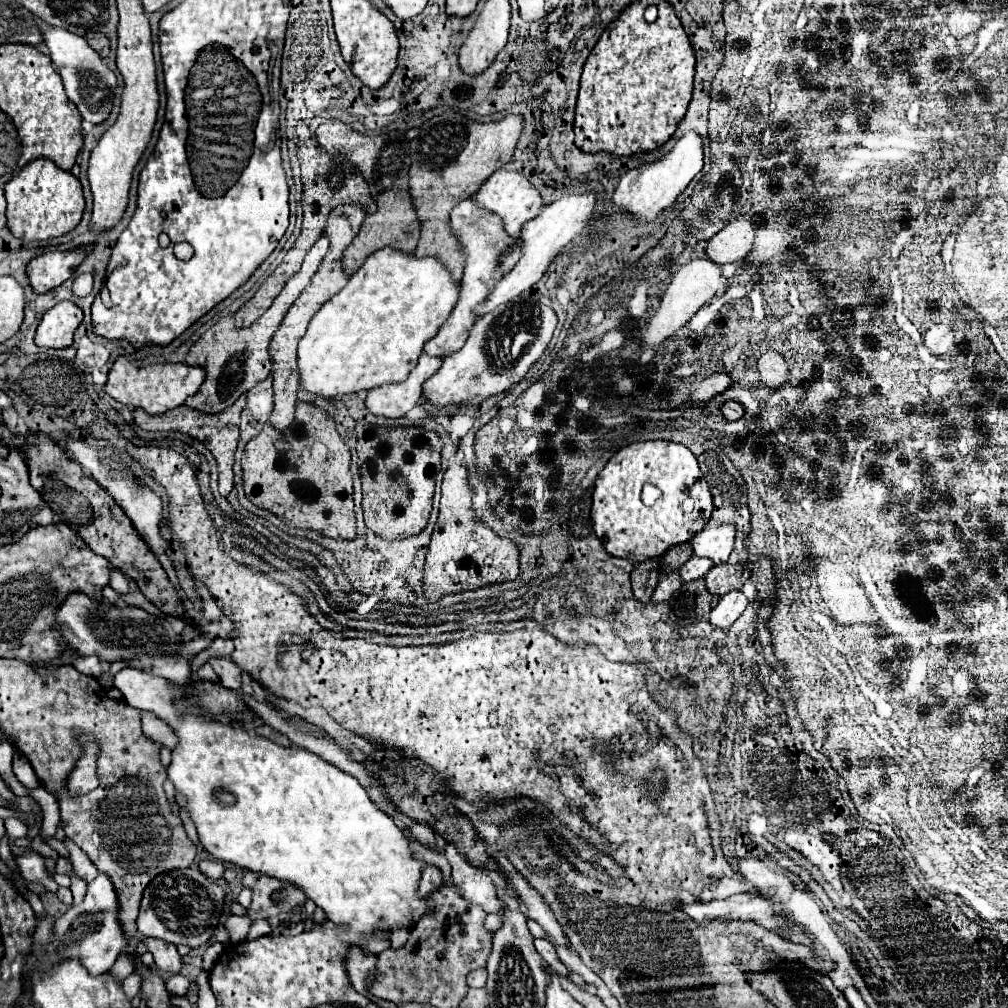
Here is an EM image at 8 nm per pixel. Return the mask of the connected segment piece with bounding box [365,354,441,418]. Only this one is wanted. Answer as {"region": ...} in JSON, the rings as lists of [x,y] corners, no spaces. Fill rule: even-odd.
{"region":[[[421,354],[419,364],[411,370],[405,382],[387,384],[387,386],[369,390],[365,398],[365,408],[373,416],[383,416],[383,418],[405,416],[413,406],[417,406],[421,398],[423,382],[431,378],[439,370],[439,366],[441,366],[441,358],[431,358],[427,354]]]}

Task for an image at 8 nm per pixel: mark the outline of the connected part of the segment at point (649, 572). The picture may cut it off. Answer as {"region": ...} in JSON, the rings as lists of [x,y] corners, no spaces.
{"region":[[[651,558],[647,562],[641,562],[631,572],[631,588],[637,602],[649,602],[651,594],[659,582],[659,562],[657,558]]]}

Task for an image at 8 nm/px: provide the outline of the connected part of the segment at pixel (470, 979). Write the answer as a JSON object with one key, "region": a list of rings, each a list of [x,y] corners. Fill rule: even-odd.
{"region":[[[479,968],[479,970],[473,970],[469,976],[467,976],[467,984],[471,988],[483,988],[487,982],[487,970],[485,968]]]}

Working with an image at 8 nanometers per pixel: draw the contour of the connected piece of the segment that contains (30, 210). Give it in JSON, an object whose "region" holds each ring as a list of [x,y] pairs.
{"region":[[[37,158],[29,162],[17,178],[5,186],[7,198],[7,228],[15,238],[21,240],[49,240],[71,232],[83,216],[85,198],[79,180],[61,168],[57,168],[47,158]]]}

